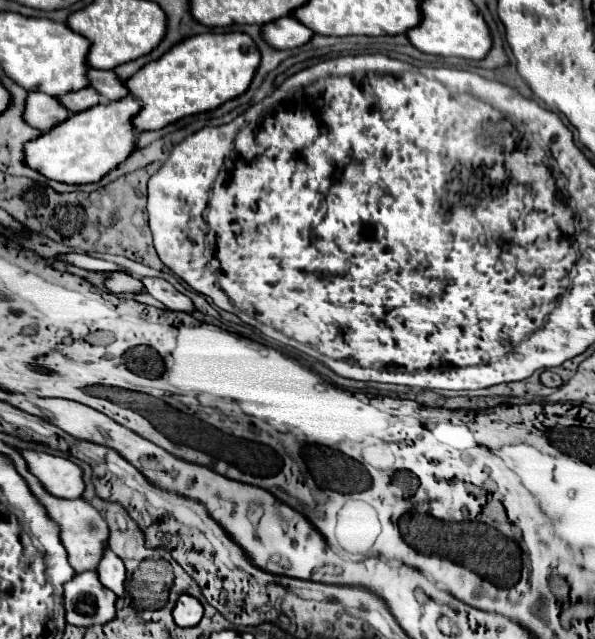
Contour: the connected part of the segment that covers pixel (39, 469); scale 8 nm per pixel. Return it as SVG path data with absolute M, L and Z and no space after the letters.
M19 451L27 461L29 471L41 481L41 485L59 499L81 497L85 485L81 479L81 469L63 457L53 457L37 451Z

